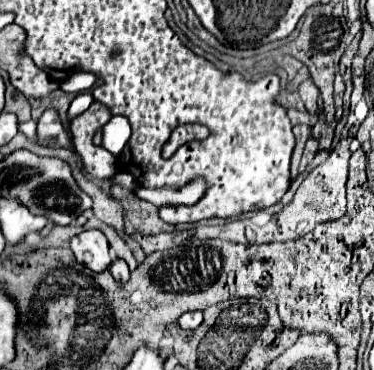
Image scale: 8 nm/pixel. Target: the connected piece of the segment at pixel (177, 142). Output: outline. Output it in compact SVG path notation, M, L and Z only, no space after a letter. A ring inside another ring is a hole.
M185 124L185 126L179 126L171 132L171 138L167 140L167 144L163 146L163 158L171 158L173 152L183 146L185 142L191 142L191 140L203 140L209 136L209 130L201 124Z

